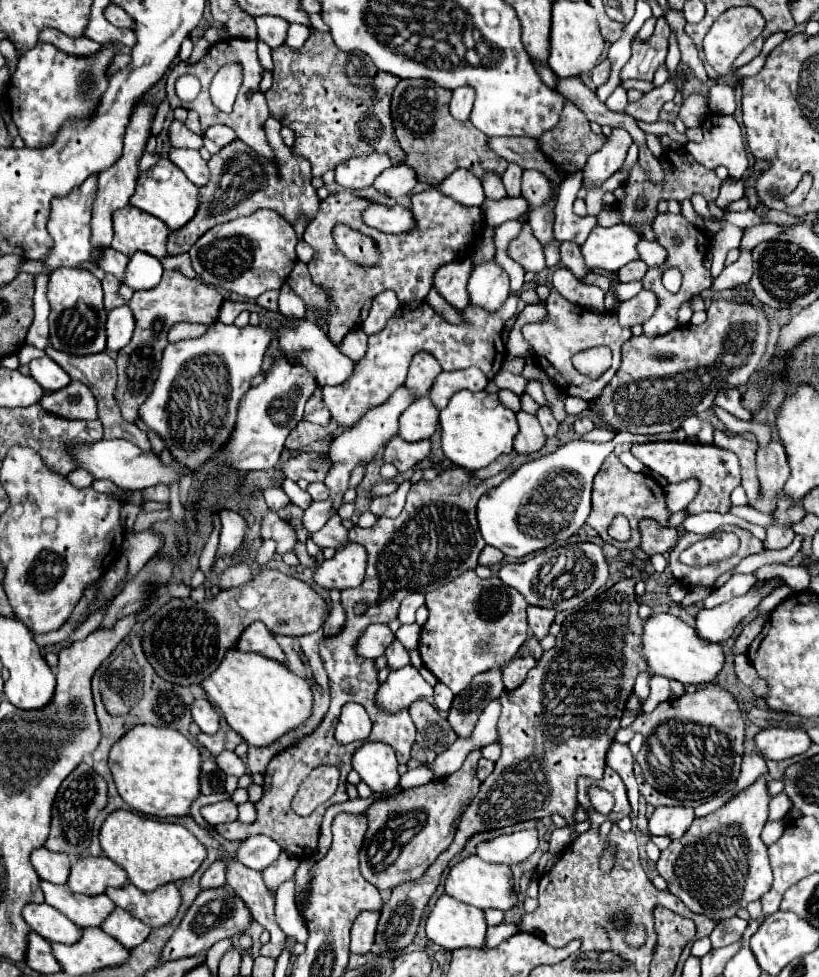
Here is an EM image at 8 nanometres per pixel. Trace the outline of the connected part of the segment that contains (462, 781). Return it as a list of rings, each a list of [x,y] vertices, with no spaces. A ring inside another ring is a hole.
[[[480,751],[470,753],[464,765],[450,777],[404,789],[398,797],[376,801],[364,811],[368,829],[360,849],[360,873],[368,883],[386,893],[404,881],[418,879],[436,861],[436,857],[450,847],[458,821],[480,787],[476,777],[478,759]]]

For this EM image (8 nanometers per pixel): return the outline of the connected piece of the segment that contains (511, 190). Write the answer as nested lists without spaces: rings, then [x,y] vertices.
[[[509,163],[502,182],[509,197],[519,197],[521,195],[521,177],[523,170],[514,163]]]

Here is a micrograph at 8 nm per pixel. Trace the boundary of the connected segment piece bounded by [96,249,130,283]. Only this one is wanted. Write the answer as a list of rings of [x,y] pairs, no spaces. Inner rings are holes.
[[[104,249],[104,257],[100,257],[96,267],[100,267],[106,273],[112,273],[120,283],[124,283],[124,271],[128,261],[130,259],[124,253],[116,253],[114,249]]]

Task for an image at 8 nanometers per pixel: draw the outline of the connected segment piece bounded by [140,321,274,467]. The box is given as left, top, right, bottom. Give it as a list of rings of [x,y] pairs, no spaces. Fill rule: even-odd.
[[[216,321],[202,337],[170,343],[164,349],[160,375],[148,401],[140,407],[140,417],[164,439],[178,461],[198,467],[224,445],[242,395],[250,389],[252,377],[262,371],[272,337],[268,323],[236,327]]]

